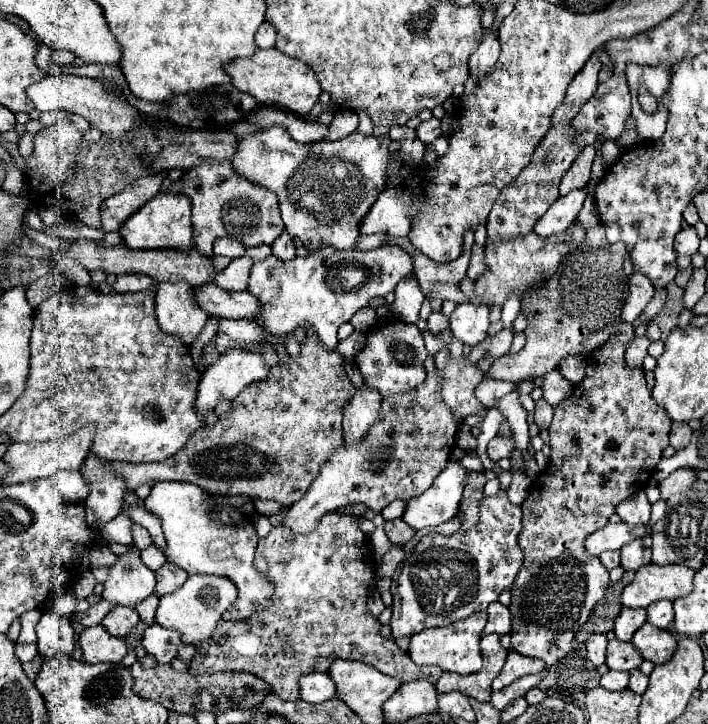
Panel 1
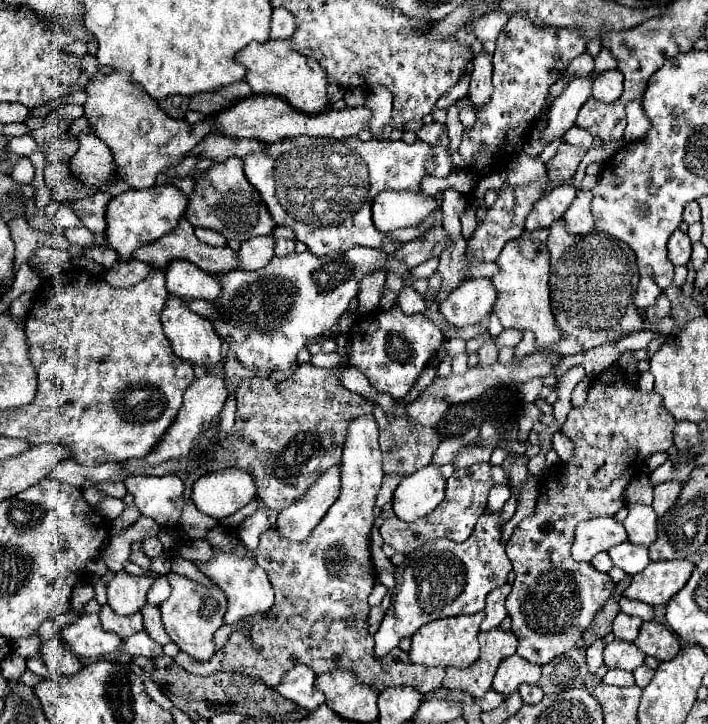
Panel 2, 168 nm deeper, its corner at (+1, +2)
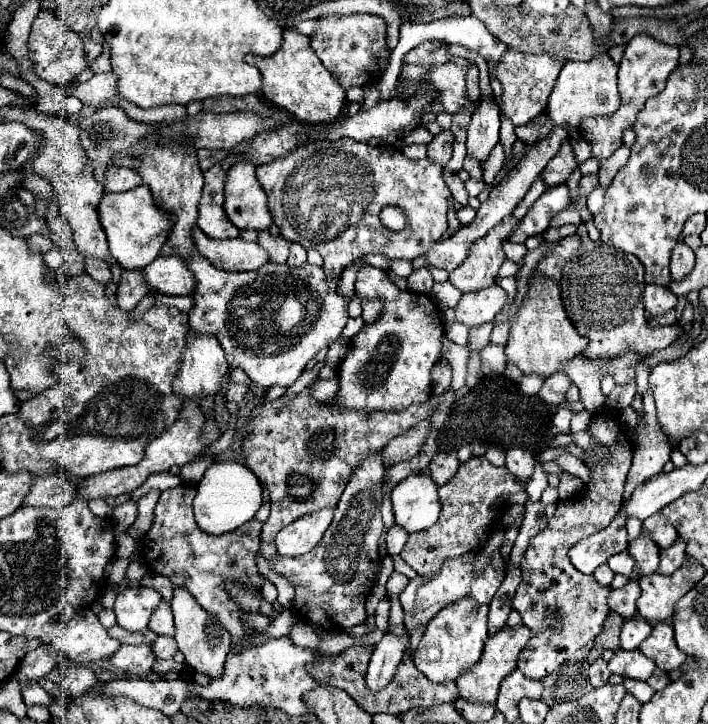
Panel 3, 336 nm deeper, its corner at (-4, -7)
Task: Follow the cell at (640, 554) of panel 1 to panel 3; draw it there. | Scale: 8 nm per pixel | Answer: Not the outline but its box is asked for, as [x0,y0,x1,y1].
[608,551,638,579]

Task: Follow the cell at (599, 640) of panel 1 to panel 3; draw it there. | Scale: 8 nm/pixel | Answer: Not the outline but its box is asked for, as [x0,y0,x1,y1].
[590,657,610,687]

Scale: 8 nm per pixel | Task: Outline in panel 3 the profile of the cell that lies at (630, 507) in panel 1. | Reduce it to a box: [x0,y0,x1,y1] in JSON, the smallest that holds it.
[628,533,658,575]

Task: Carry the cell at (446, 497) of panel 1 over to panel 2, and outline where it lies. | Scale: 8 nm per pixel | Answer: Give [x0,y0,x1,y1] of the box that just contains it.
[393,464,445,520]

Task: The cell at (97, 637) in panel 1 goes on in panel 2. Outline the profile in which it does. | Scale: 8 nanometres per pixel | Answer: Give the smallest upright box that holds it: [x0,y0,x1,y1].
[59,614,121,656]

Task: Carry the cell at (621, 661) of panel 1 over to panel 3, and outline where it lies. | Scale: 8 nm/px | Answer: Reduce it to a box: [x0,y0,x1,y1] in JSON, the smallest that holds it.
[608,649,656,681]

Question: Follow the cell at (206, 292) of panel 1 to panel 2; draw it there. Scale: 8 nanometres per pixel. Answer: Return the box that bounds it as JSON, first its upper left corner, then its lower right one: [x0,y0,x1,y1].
[165,260,221,302]

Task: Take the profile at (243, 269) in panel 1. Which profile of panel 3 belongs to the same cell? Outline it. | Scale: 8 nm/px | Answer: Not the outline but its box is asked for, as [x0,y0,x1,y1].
[258,231,290,263]

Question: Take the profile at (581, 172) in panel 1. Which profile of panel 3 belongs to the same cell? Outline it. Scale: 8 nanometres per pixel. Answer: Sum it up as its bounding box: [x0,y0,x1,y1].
[542,141,578,187]

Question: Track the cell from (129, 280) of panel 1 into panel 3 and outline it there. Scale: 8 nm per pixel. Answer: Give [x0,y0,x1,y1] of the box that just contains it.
[116,271,148,311]

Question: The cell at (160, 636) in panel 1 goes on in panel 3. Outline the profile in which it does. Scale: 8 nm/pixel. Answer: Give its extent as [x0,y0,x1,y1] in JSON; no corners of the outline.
[110,645,156,675]

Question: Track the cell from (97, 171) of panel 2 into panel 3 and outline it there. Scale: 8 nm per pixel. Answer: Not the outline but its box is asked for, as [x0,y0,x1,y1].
[104,167,138,193]

